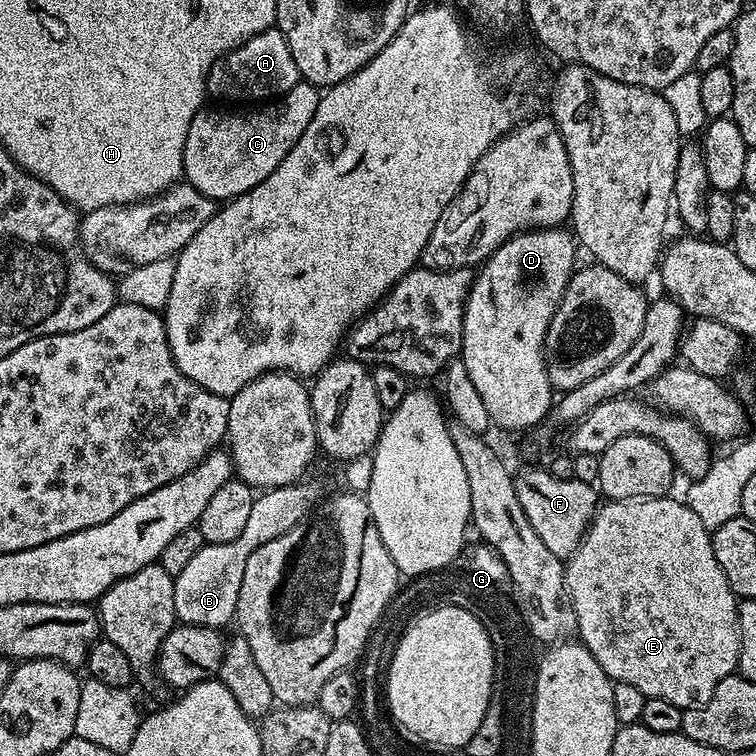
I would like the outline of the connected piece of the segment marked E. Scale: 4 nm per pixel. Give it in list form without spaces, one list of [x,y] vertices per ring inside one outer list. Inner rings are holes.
[[[671,495],[649,496],[647,500],[608,500],[596,509],[588,531],[584,533],[576,551],[567,557],[564,566],[564,577],[568,587],[568,597],[574,606],[576,629],[579,643],[594,654],[598,666],[613,682],[630,682],[638,686],[646,698],[666,698],[666,702],[674,702],[679,708],[693,708],[699,704],[710,702],[710,694],[722,682],[722,678],[733,675],[740,663],[740,609],[738,597],[733,592],[726,574],[722,574],[722,566],[718,566],[718,558],[714,558],[712,532],[702,524],[700,518],[683,499],[672,500]]]

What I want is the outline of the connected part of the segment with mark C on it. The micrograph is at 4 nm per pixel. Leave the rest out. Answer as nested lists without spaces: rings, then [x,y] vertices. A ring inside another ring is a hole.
[[[301,82],[294,86],[282,97],[271,102],[260,102],[255,106],[240,106],[237,112],[231,112],[228,106],[205,106],[198,114],[194,114],[194,122],[190,122],[190,130],[186,134],[184,147],[184,175],[183,179],[192,184],[202,194],[206,194],[214,201],[227,202],[235,200],[237,196],[246,194],[258,182],[262,182],[294,150],[298,138],[310,126],[310,118],[314,118],[314,110],[318,110],[322,92],[315,84]]]

